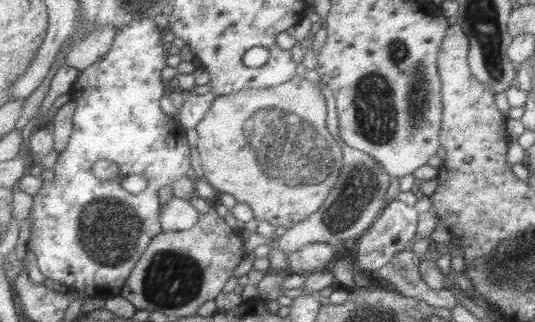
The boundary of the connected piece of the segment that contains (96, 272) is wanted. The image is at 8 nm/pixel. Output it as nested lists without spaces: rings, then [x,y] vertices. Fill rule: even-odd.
[[[145,18],[119,26],[117,31],[115,44],[107,57],[80,72],[73,85],[70,97],[78,105],[74,115],[74,132],[69,146],[53,166],[55,177],[51,181],[45,180],[33,196],[31,235],[27,245],[37,256],[40,270],[46,277],[59,281],[64,289],[85,292],[89,298],[104,300],[121,296],[126,281],[150,243],[164,232],[159,191],[165,185],[173,185],[179,177],[197,180],[191,167],[191,145],[185,128],[175,115],[167,115],[159,105],[159,101],[170,92],[168,83],[161,79],[161,71],[168,67],[169,51],[163,47],[168,37],[167,29],[159,29],[154,18]],[[101,160],[111,160],[120,165],[117,179],[105,181],[94,172],[94,165]],[[133,174],[143,175],[149,180],[147,191],[133,195],[120,186],[121,178]]]

